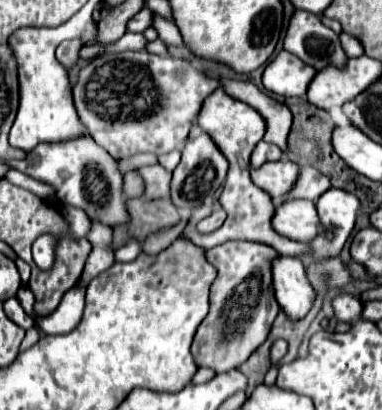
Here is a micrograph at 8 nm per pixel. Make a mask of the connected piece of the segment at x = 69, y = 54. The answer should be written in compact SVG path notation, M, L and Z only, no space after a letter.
M64 41L56 49L56 59L66 67L72 69L78 63L78 49L82 47L80 41Z

